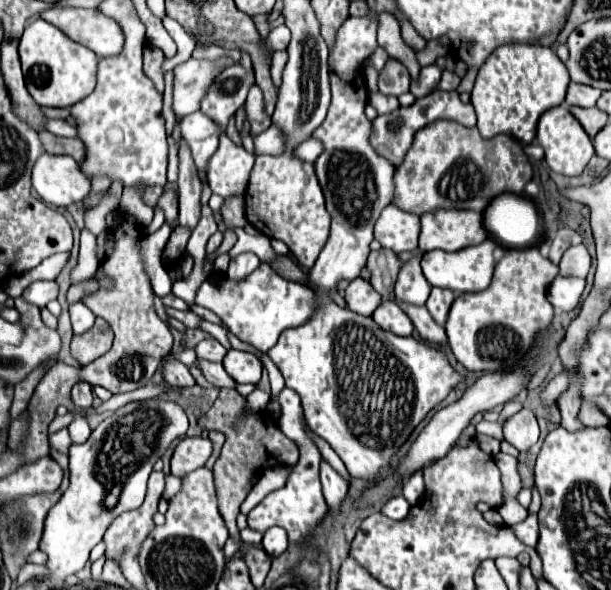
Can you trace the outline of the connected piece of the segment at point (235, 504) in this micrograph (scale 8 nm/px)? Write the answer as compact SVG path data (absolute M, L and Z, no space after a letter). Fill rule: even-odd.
M223 388L219 392L219 398L213 402L213 406L209 408L207 414L203 414L197 424L201 430L211 432L211 430L219 430L225 434L225 444L221 450L219 460L215 462L213 468L213 478L215 478L215 492L217 492L217 504L219 504L219 514L225 520L227 528L229 528L229 536L231 540L235 540L239 544L239 548L245 544L239 536L235 518L239 514L239 506L245 500L247 492L251 492L253 488L253 476L261 470L265 470L265 450L269 456L273 456L277 462L281 464L295 464L299 460L299 448L293 440L289 440L281 430L277 428L269 428L265 432L265 414L251 414L245 416L243 420L239 418L241 412L245 408L245 398L241 394L237 394L231 388Z

